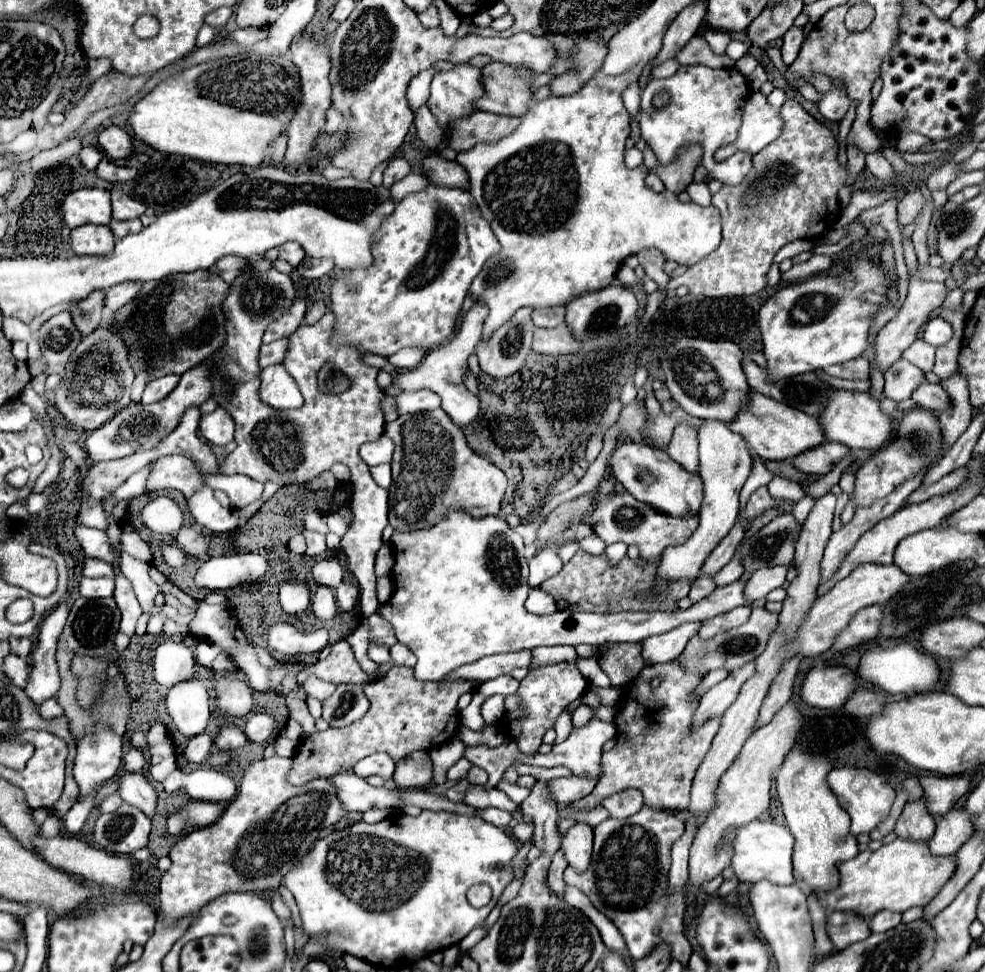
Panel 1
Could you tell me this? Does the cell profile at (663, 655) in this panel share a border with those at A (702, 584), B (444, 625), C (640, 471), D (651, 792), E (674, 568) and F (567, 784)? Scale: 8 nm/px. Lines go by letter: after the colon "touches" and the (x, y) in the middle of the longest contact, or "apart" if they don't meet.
A: apart
B: touches (670, 629)
C: apart
D: touches (660, 663)
E: apart
F: apart

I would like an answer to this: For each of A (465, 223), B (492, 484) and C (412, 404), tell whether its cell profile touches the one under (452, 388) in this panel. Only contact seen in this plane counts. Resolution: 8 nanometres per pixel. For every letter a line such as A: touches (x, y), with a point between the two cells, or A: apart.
A: touches (443, 342)
B: touches (450, 418)
C: touches (428, 390)

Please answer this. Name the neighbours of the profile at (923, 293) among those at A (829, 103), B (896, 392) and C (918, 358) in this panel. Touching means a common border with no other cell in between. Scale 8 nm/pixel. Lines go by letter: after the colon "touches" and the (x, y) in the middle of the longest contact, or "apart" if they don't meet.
A: apart
B: touches (892, 364)
C: touches (908, 346)

